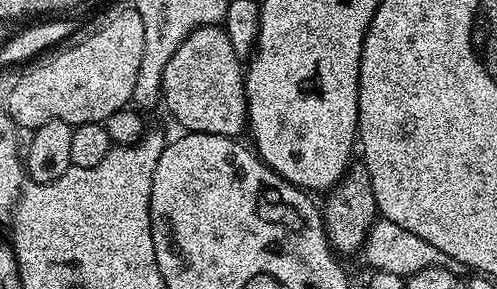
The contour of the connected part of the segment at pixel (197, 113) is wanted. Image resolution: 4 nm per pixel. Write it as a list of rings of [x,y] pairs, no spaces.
[[[221,26],[192,30],[175,50],[161,75],[161,100],[185,132],[239,138],[247,128],[245,68]]]

